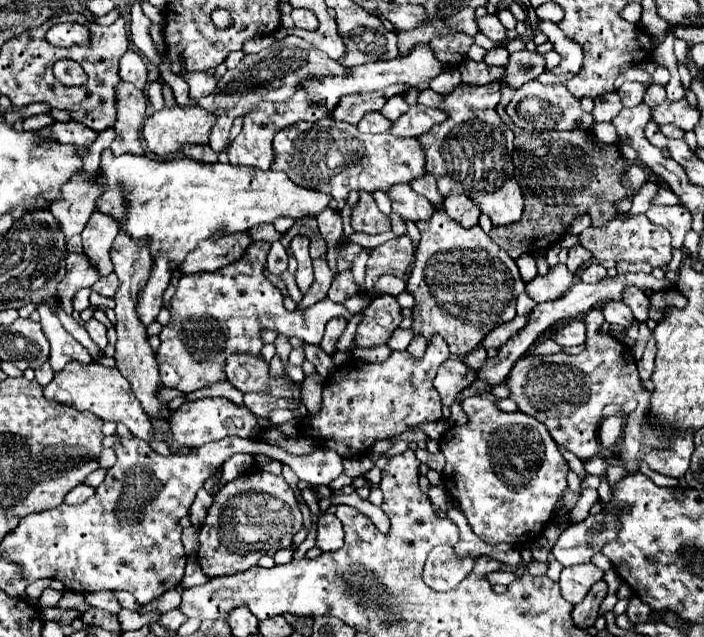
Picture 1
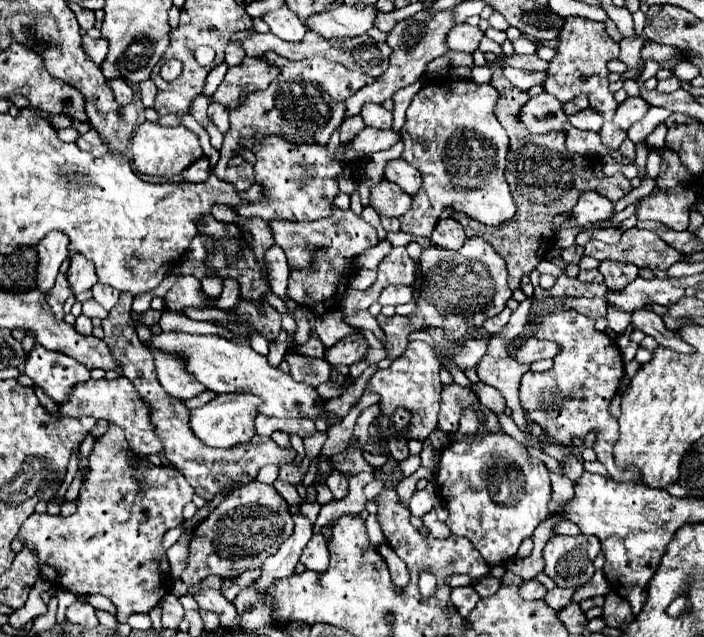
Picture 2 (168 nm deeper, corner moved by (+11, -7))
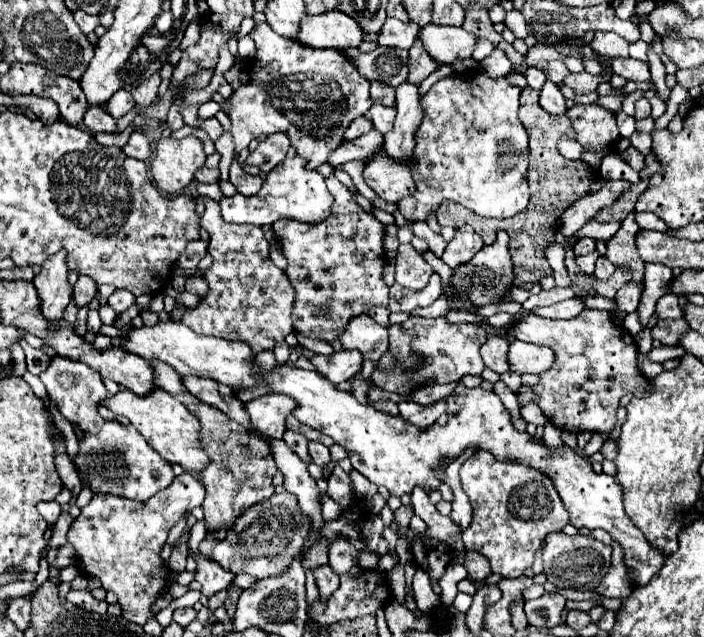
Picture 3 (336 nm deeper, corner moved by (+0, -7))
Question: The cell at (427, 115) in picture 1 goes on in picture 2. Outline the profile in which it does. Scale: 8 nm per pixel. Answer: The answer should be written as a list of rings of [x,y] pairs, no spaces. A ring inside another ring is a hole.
[[[364,128],[358,132],[354,140],[344,144],[344,160],[356,162],[374,152],[388,150],[392,144],[398,142],[398,134],[394,130],[378,130],[378,128]]]

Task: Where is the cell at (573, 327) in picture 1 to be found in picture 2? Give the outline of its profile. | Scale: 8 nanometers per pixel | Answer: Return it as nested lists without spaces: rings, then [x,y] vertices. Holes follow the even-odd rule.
[[[528,338],[524,340],[520,346],[514,346],[510,350],[510,356],[514,360],[518,360],[520,364],[532,364],[536,360],[544,360],[544,358],[554,358],[558,352],[554,342],[548,340],[536,340],[536,338]]]

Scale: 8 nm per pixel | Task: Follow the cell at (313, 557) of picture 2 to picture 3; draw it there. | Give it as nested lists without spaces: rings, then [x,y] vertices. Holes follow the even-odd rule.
[[[325,564],[325,566],[317,566],[313,570],[315,574],[315,580],[317,580],[317,588],[319,588],[319,596],[323,600],[327,600],[337,588],[339,588],[339,576],[335,572],[331,572],[331,566]]]

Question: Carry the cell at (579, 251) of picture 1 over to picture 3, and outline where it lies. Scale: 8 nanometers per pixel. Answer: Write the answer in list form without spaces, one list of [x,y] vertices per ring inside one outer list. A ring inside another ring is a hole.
[[[581,238],[575,246],[573,246],[573,250],[575,250],[575,256],[583,256],[583,254],[591,254],[593,250],[595,250],[595,238]]]

